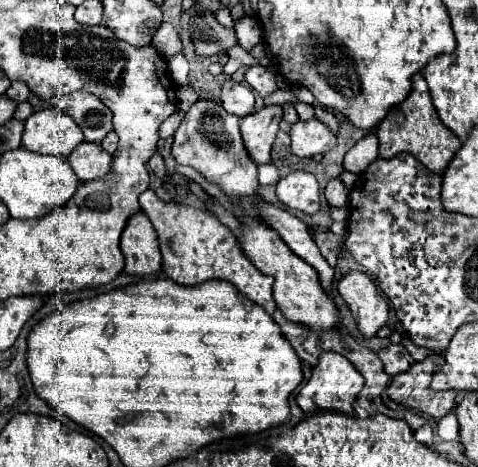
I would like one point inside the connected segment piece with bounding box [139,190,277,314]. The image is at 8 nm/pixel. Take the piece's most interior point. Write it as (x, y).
(196, 247)

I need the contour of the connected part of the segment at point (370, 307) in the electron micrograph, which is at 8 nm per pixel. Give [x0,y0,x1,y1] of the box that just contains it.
[337,272,389,338]

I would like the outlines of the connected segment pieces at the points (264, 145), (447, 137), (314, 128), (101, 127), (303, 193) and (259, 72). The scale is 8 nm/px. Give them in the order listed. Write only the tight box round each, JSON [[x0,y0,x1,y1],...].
[[241,106,281,164],[377,74,461,174],[291,118,337,158],[55,90,113,144],[277,170,321,214],[245,66,277,98]]

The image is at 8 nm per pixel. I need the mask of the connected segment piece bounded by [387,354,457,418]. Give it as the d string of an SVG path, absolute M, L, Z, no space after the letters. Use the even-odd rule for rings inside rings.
M433 354L425 358L423 362L417 362L409 372L397 374L391 380L391 386L387 388L387 396L403 406L409 406L417 412L429 414L433 418L443 418L449 414L455 406L455 392L445 390L445 392L431 392L429 382L431 376L441 370L445 358L441 354Z

